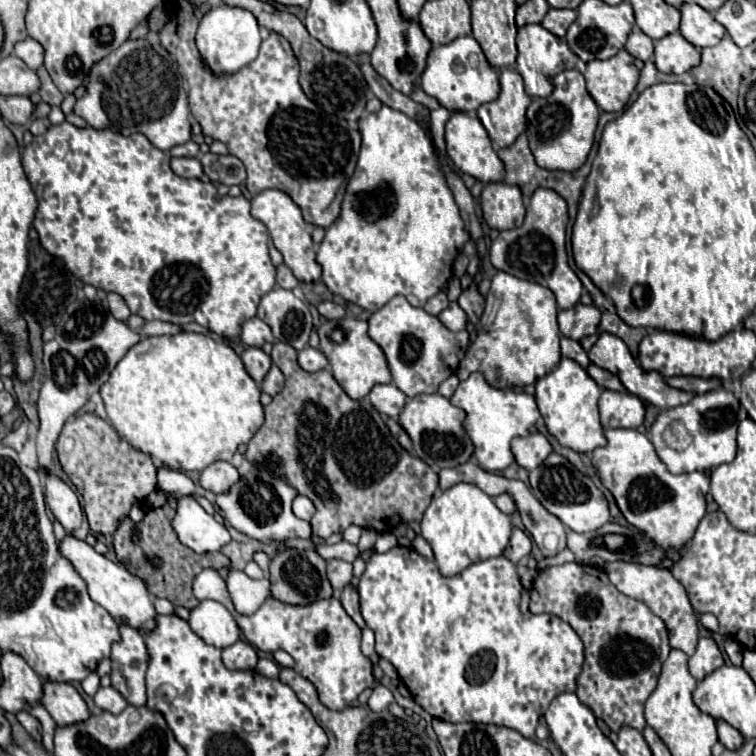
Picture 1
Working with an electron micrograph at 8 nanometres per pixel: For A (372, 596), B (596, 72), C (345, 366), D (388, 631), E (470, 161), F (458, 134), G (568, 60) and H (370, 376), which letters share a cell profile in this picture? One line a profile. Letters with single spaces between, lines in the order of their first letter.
A D
B
C H
E F
G

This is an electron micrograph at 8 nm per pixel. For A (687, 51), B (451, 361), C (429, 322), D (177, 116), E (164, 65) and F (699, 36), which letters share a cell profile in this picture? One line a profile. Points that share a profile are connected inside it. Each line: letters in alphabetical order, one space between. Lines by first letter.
A
B C
D E
F

